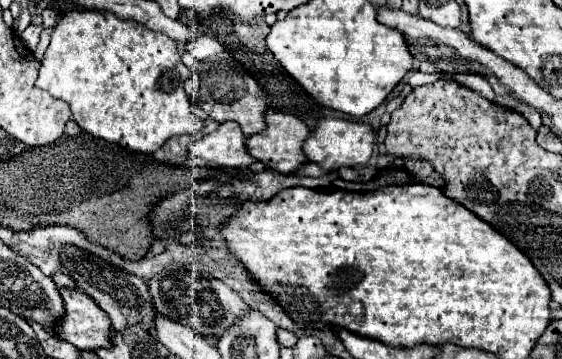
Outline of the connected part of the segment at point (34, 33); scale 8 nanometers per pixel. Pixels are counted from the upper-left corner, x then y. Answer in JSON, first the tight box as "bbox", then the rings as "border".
{"bbox":[20,24,42,50],"border":[[[30,24],[24,32],[20,32],[20,40],[24,42],[26,48],[34,50],[34,48],[38,46],[38,42],[40,42],[40,32],[42,32],[42,26],[34,26],[34,24]]]}

